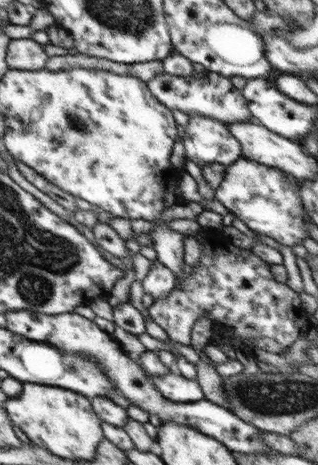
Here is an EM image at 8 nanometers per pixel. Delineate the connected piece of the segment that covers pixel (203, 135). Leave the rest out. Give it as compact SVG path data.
M189 114L189 123L183 129L185 156L195 164L219 163L226 167L242 157L241 144L229 133L229 128L219 119Z

